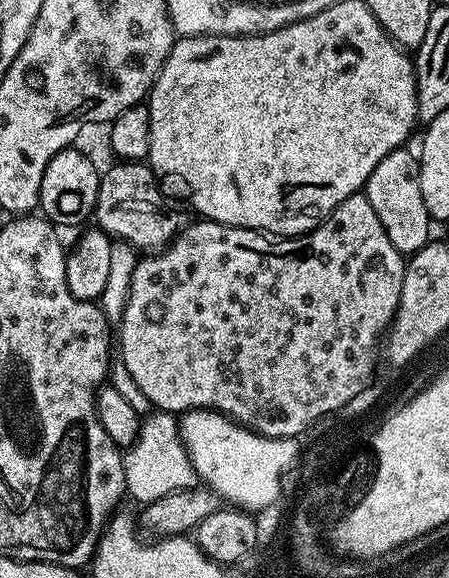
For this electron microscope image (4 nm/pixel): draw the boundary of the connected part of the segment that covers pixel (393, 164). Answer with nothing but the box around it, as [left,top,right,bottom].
[365,147,433,254]

